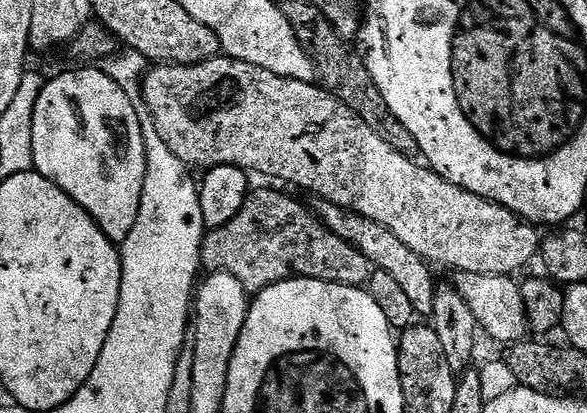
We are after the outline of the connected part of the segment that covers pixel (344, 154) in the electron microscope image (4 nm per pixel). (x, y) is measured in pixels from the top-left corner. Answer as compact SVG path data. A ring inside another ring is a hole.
M219 55L201 61L195 65L160 65L155 64L147 68L142 78L142 100L141 102L152 111L152 123L156 123L156 131L160 131L160 139L168 143L168 148L172 150L172 155L180 159L186 165L193 167L198 171L205 171L216 167L217 165L231 165L237 169L244 169L251 174L263 173L266 177L275 177L278 181L287 181L290 185L295 185L298 189L307 189L310 193L315 193L315 198L323 201L336 203L341 209L347 209L350 213L359 213L392 231L396 239L401 239L416 255L431 266L447 265L450 271L472 271L476 275L507 275L517 274L517 269L522 269L530 260L537 258L540 253L540 236L539 230L530 222L517 217L511 209L506 209L503 205L498 205L494 201L484 199L464 187L456 187L456 183L445 181L439 173L425 164L419 163L415 158L400 155L396 147L391 147L389 143L384 143L360 115L356 115L343 103L339 97L335 97L329 89L318 83L309 81L297 81L288 79L280 75L272 75L272 71L264 71L264 67L256 67L256 63L244 63L235 57Z

